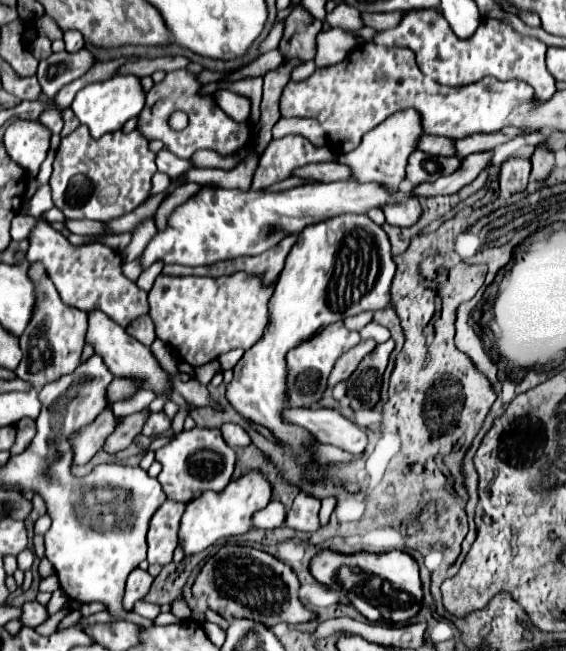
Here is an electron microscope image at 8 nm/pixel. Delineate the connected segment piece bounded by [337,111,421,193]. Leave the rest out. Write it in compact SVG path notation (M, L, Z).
M397 111L397 115L391 115L385 123L381 123L381 127L369 131L357 149L339 155L337 163L349 167L353 181L379 183L389 193L395 193L405 179L407 157L415 151L413 143L417 143L417 137L421 137L421 119L417 119L417 111Z

